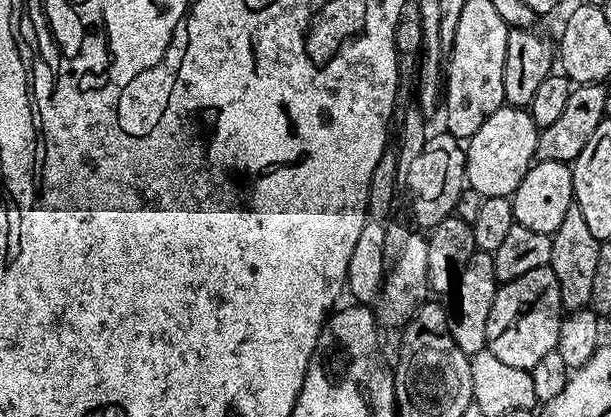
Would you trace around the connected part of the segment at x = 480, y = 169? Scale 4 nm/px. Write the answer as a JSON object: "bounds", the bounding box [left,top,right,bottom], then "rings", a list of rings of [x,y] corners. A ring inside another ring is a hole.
{"bounds":[465,106,538,197],"rings":[[[501,106],[466,141],[465,174],[467,187],[480,196],[511,197],[518,182],[528,173],[536,160],[538,129],[532,116],[523,108]]]}

